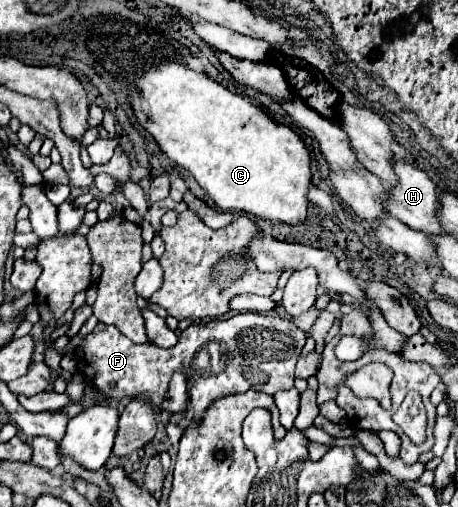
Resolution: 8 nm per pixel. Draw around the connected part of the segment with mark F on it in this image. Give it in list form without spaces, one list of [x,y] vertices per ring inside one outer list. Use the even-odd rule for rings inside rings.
[[[236,314],[228,320],[212,320],[206,324],[192,324],[180,334],[174,348],[160,348],[154,342],[136,344],[130,342],[116,326],[98,324],[80,346],[74,350],[78,372],[86,376],[98,390],[114,400],[134,396],[160,408],[174,370],[180,370],[188,378],[190,404],[186,416],[170,414],[170,420],[182,428],[196,426],[204,410],[216,398],[246,392],[250,388],[276,394],[294,386],[294,366],[306,344],[306,334],[298,330],[290,320],[274,318],[266,314]],[[252,356],[264,360],[252,360]]]

